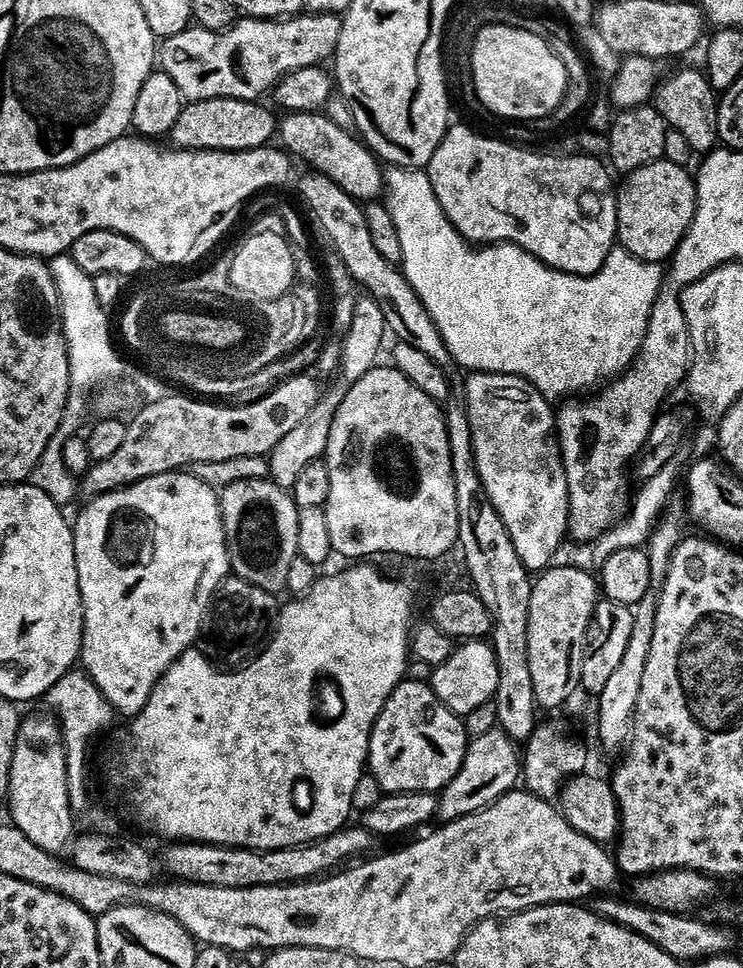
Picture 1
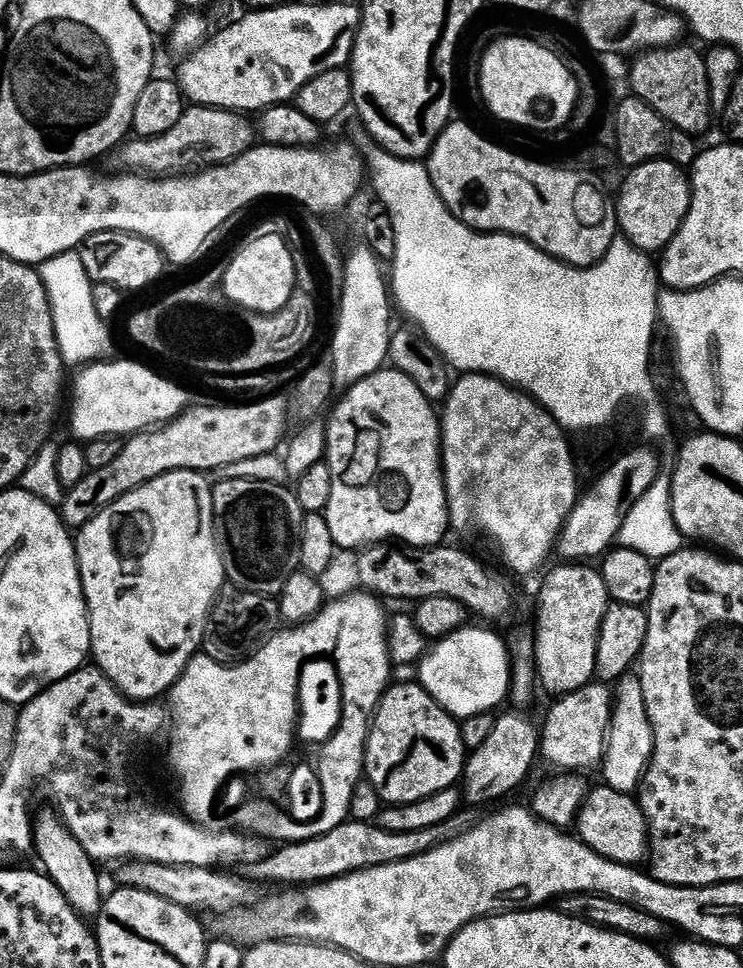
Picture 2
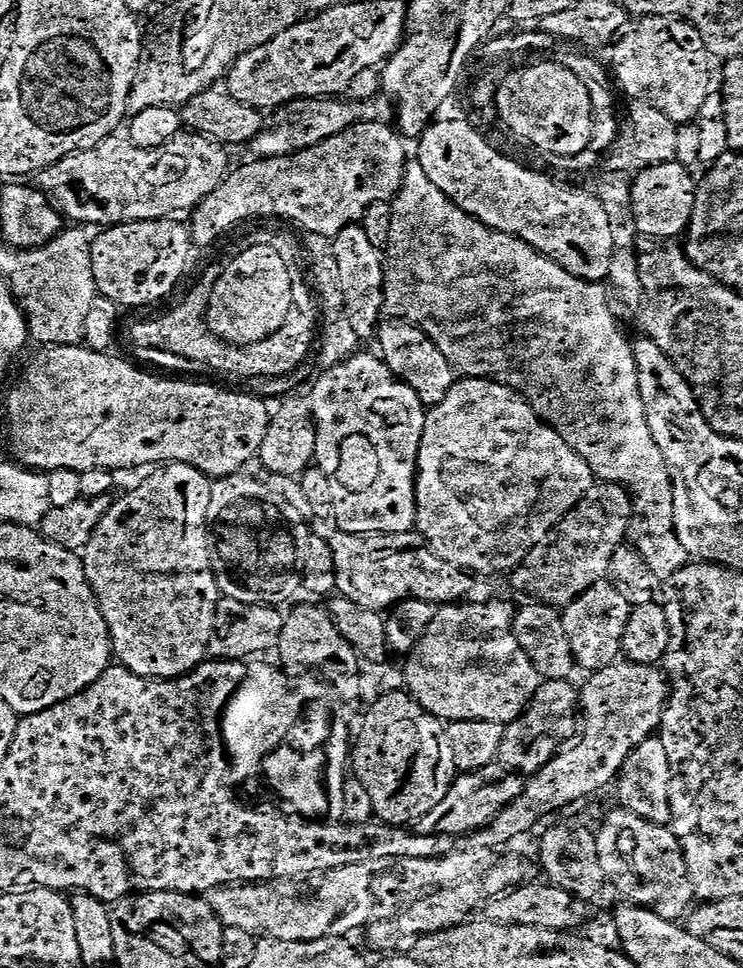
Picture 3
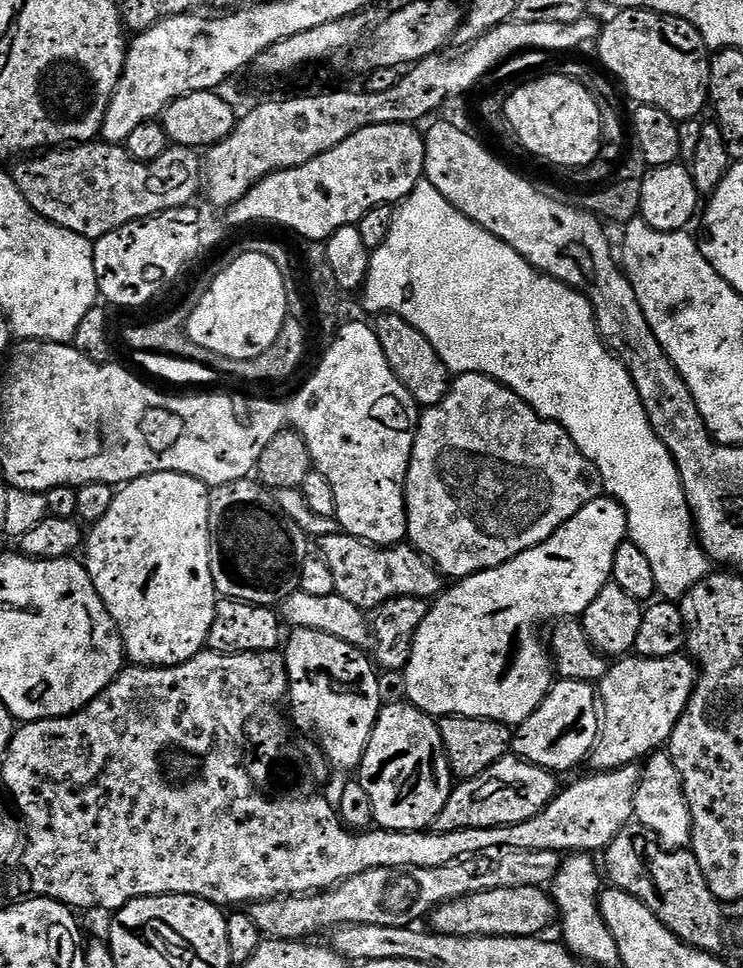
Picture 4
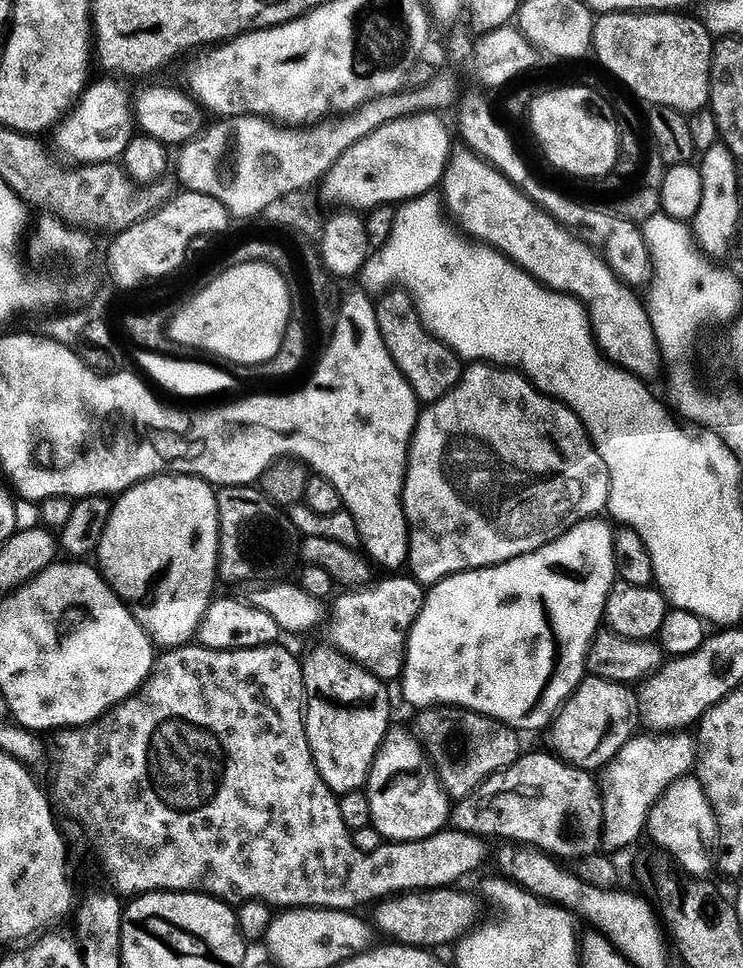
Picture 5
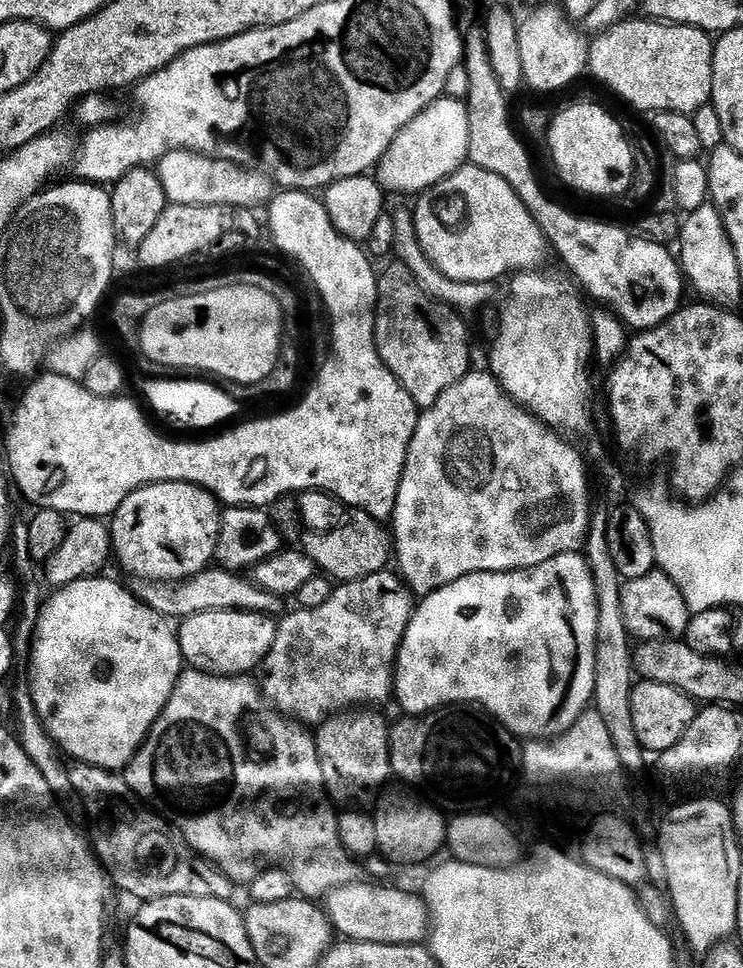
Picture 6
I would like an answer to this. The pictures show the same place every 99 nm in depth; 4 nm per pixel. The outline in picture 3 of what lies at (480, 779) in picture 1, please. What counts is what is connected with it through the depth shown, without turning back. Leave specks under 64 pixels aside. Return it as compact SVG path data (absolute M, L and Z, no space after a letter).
M544 680L523 715L507 725L504 740L500 744L499 759L514 772L535 775L548 763L554 753L549 738L553 736L561 720L574 712L578 702L577 689L568 680Z

